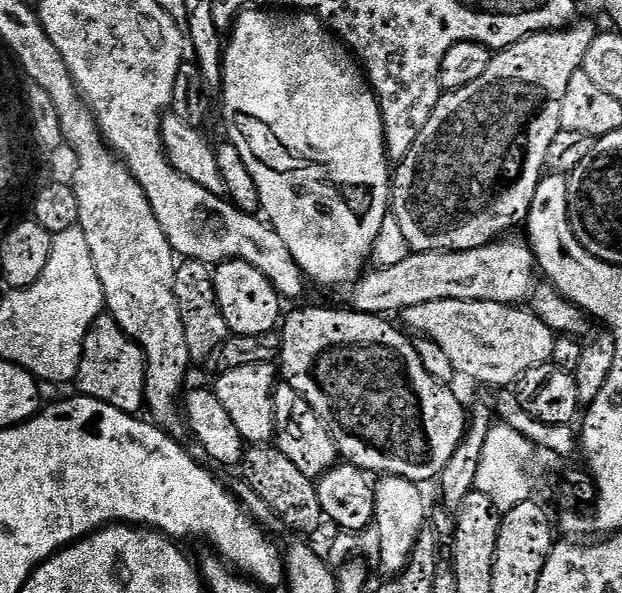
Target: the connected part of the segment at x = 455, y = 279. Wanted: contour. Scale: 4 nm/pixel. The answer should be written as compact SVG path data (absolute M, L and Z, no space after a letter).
M507 239L469 251L410 253L398 261L398 265L369 270L347 288L347 306L366 315L384 317L389 314L387 311L402 313L414 305L426 305L426 301L443 299L523 304L538 283L536 257L527 242Z

